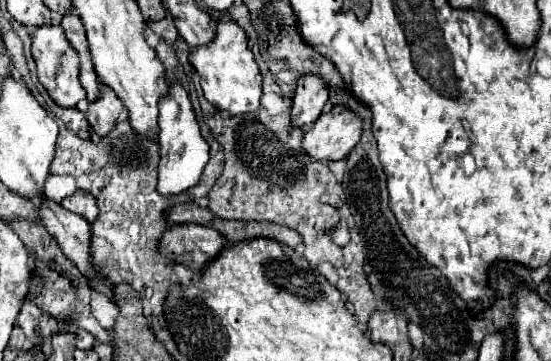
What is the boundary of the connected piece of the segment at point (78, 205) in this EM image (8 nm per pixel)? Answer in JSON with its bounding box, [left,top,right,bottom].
[61,190,99,222]

